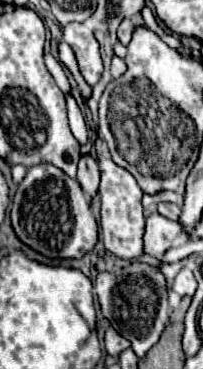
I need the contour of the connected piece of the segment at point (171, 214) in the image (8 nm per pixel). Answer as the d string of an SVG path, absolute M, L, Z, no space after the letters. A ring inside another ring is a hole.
M158 203L158 213L164 215L166 219L176 221L180 217L180 207L174 203Z

